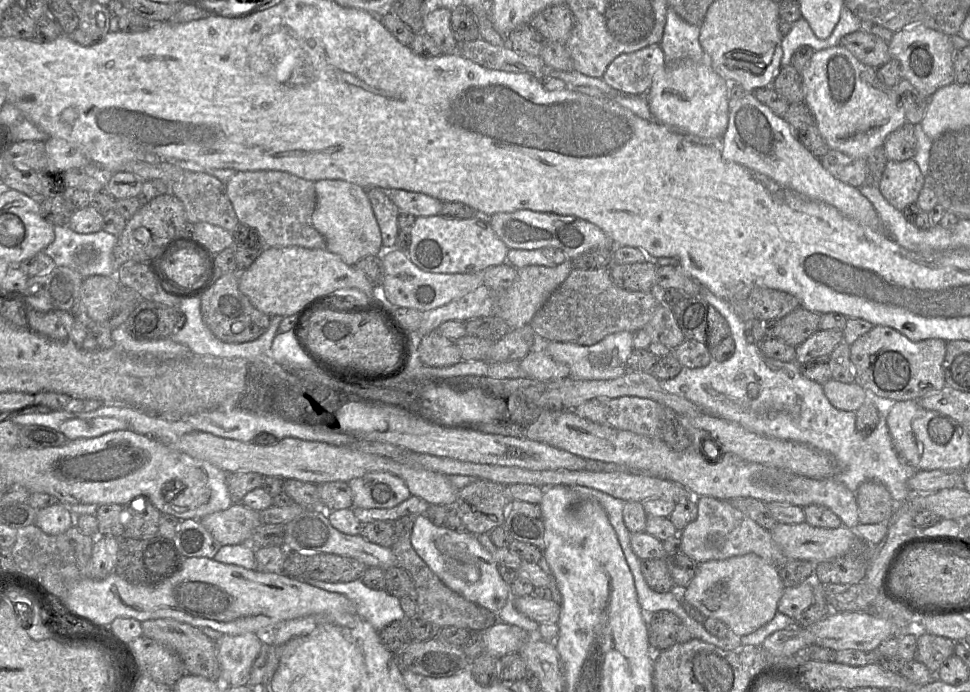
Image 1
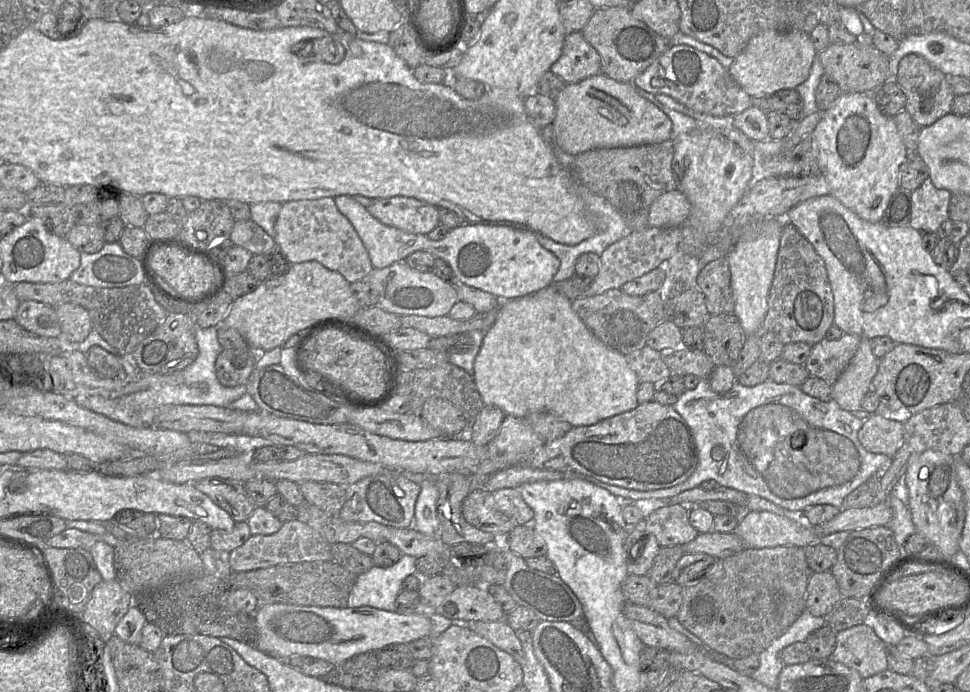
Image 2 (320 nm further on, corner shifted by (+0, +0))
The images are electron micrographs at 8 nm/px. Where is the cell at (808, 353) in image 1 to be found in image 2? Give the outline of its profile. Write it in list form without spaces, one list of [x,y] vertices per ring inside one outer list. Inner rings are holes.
[[[845,333],[838,340],[819,341],[812,346],[805,363],[808,373],[832,386],[847,368],[861,341],[860,336]]]

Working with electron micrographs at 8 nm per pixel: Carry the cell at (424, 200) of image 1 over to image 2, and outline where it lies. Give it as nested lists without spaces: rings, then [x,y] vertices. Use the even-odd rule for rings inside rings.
[[[412,197],[372,199],[366,209],[383,224],[413,234],[427,235],[440,223],[437,207]]]

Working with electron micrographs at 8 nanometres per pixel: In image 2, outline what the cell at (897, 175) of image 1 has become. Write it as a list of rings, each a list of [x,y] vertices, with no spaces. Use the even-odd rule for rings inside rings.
[[[927,178],[911,194],[912,209],[910,226],[921,234],[937,233],[941,224],[949,218],[949,203],[952,193],[938,189]]]

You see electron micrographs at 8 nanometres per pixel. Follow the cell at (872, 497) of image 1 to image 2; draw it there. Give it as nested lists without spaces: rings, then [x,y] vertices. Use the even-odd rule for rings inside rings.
[[[873,414],[858,432],[861,445],[871,453],[893,458],[903,439],[903,423]]]

